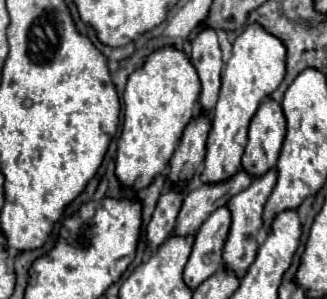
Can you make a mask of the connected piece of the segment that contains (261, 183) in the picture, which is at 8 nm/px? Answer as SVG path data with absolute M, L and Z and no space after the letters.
M268 171L266 175L254 179L254 183L250 183L250 187L246 191L240 191L238 195L234 195L234 199L230 199L230 203L226 203L226 207L232 213L232 225L230 225L230 233L224 245L224 267L230 267L230 271L234 271L238 277L246 275L248 267L254 263L256 259L256 251L258 251L258 233L262 229L262 211L266 205L266 199L270 197L272 189L276 185L276 173Z

